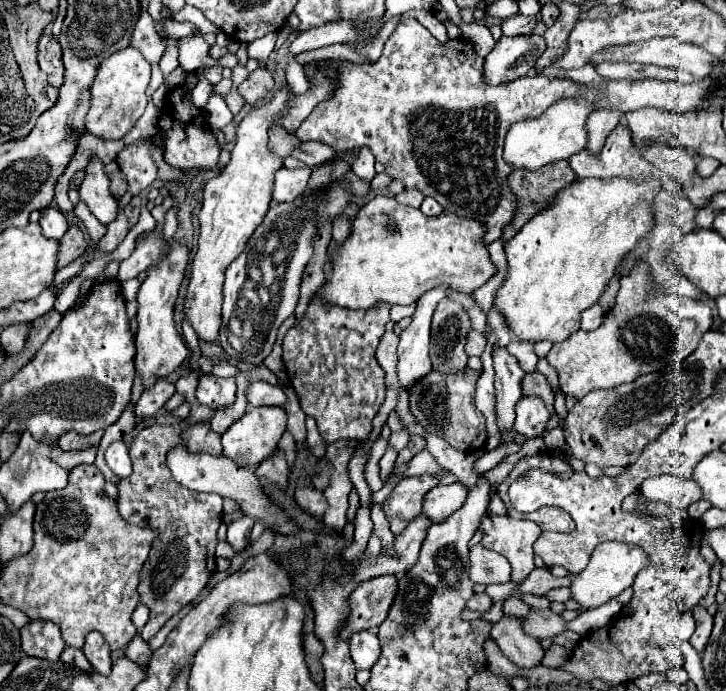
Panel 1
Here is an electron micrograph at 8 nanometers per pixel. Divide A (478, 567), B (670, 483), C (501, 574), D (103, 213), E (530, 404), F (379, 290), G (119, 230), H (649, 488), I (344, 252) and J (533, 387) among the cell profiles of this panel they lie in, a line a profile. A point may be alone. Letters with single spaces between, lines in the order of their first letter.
A C
B H
D
E
F I
G
J

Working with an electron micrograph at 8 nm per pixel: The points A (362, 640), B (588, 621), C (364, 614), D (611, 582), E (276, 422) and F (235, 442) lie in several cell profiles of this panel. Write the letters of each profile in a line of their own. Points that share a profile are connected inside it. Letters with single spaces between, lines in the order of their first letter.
A
B
C
D
E F

